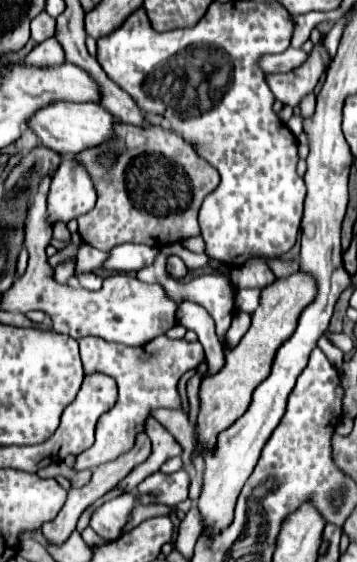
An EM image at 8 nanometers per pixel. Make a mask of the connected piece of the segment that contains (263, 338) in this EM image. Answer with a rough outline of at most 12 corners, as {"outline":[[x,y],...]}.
{"outline":[[302,269],[262,305],[220,373],[200,385],[204,451],[250,405],[278,345],[314,301]]}

